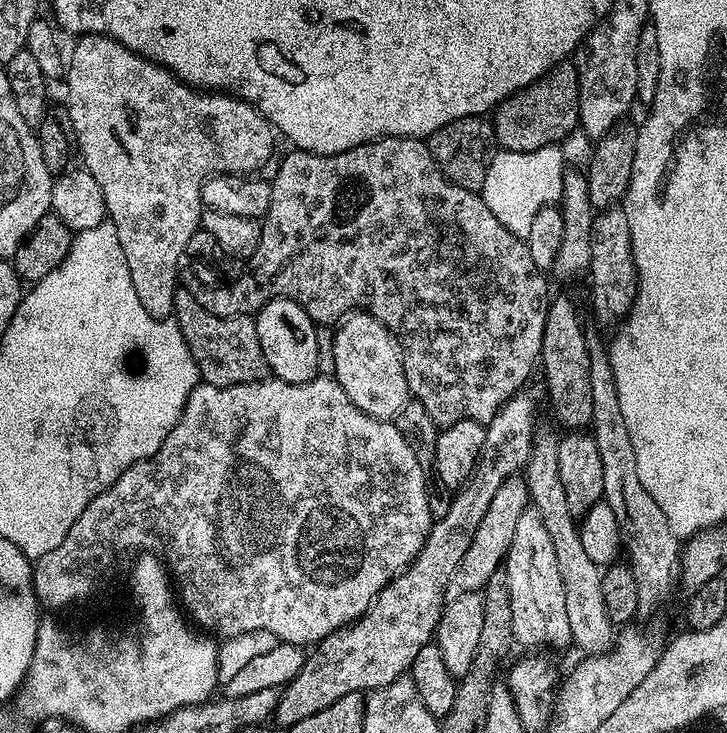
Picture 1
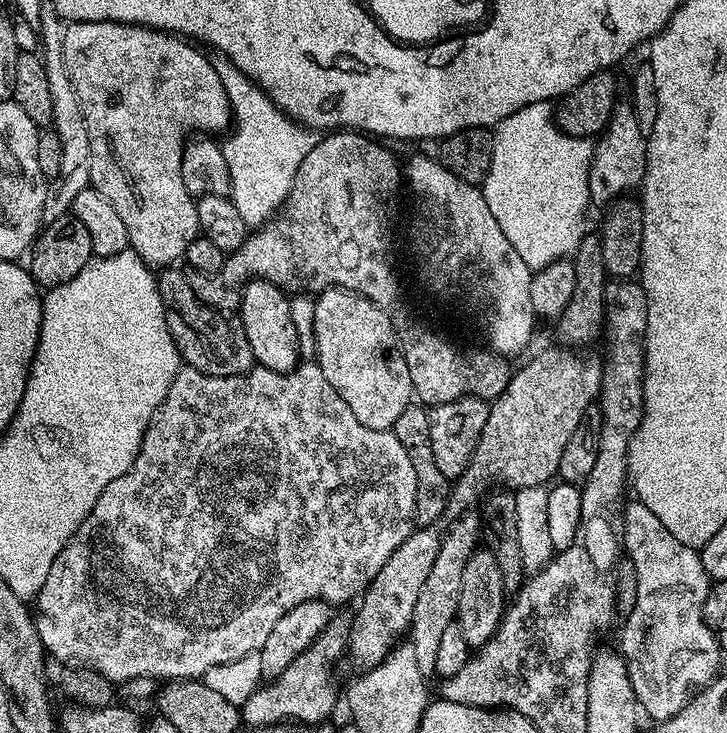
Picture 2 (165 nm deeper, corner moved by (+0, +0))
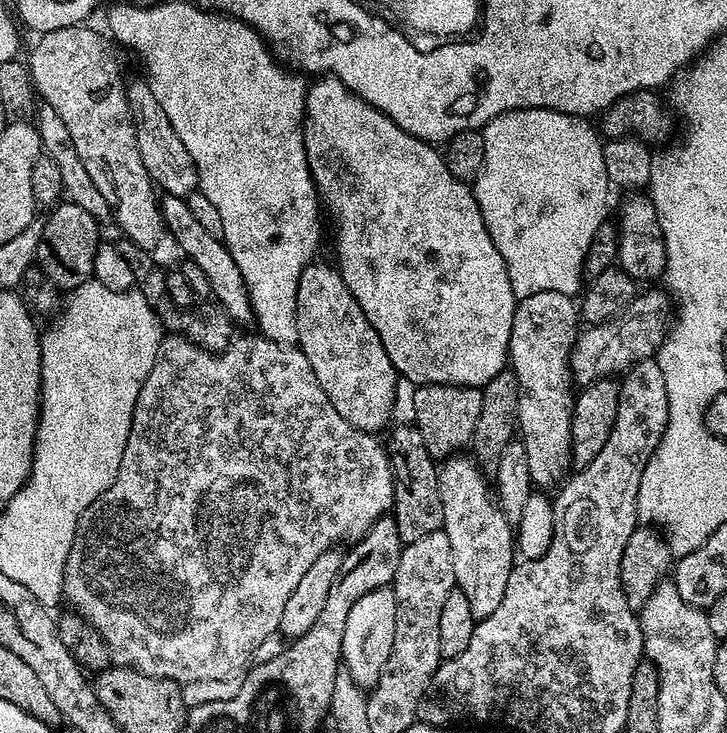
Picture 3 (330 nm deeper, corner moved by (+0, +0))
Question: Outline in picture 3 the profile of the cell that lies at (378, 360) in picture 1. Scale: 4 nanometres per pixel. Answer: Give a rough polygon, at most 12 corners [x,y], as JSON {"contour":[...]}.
{"contour":[[339,267],[298,288],[299,347],[356,429],[391,421],[400,379]]}

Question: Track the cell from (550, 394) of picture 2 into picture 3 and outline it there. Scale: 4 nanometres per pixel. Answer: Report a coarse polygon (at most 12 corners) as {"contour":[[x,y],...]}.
{"contour":[[656,286],[619,316],[585,327],[575,383],[619,377],[653,359],[674,304]]}

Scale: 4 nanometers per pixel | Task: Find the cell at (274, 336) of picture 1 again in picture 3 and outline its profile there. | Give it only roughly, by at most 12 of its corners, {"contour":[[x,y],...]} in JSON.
{"contour":[[185,197],[160,200],[170,236],[198,262],[237,325],[254,315],[246,278]]}

